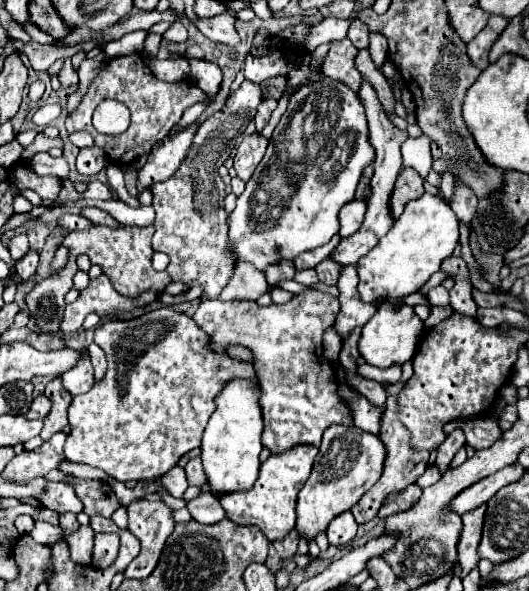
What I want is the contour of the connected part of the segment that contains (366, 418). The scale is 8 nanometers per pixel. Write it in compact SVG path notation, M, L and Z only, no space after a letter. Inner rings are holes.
M341 383L341 389L343 397L347 401L351 401L351 405L355 405L355 417L353 417L353 423L355 427L371 433L371 435L377 435L379 433L379 417L383 415L383 409L371 409L371 405L367 405L367 401L363 401L363 397L355 391L351 391L347 385Z

